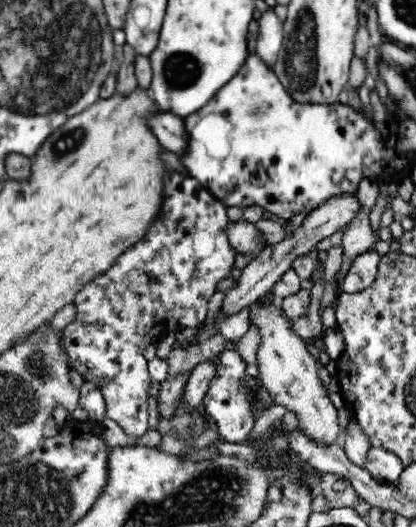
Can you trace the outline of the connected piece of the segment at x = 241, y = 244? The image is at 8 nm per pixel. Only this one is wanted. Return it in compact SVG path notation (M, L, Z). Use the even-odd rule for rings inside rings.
M229 221L226 227L230 246L236 253L242 253L248 258L255 257L263 247L263 238L259 232L254 223L248 221Z

